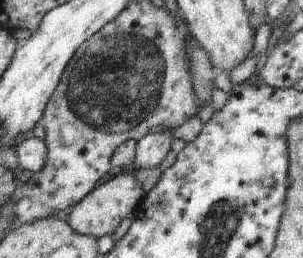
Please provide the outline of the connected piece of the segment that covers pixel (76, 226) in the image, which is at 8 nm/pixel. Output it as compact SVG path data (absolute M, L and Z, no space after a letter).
M128 171L110 178L98 188L93 188L80 202L73 205L64 217L72 230L78 234L94 237L98 239L104 234L113 234L116 227L122 222L123 218L134 214L137 204L145 195L147 188L139 184L134 177L134 173Z

